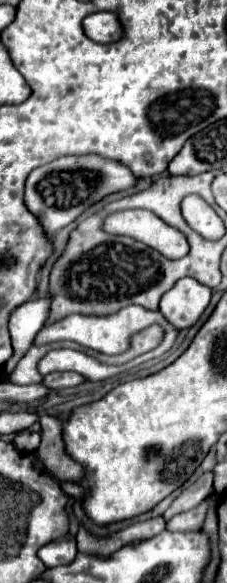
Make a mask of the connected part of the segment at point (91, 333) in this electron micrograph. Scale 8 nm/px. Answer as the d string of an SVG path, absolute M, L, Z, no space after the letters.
M125 306L125 308L121 308L119 312L115 312L111 316L67 316L65 320L61 320L61 322L57 322L53 326L41 328L41 332L35 338L35 344L45 344L45 342L53 342L53 340L77 340L79 344L83 342L83 346L87 346L87 348L93 348L93 350L97 350L101 354L113 356L113 354L125 352L129 348L129 344L131 344L131 336L141 332L143 328L147 328L151 324L161 324L165 328L165 340L161 342L159 348L149 352L149 360L151 360L151 358L157 358L157 356L171 350L171 346L177 340L179 330L173 324L169 324L159 310L147 310L147 308L141 308L141 306Z

